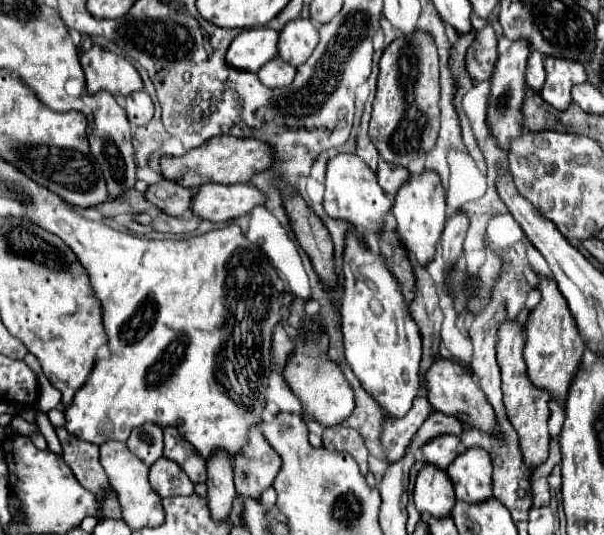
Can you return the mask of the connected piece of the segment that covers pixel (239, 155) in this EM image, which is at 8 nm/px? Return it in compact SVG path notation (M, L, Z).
M218 136L204 142L200 148L186 152L180 158L164 156L160 160L162 176L168 180L176 180L178 184L198 188L208 182L216 184L248 184L252 176L268 170L274 164L274 150L270 144L254 138L236 138L236 136Z

